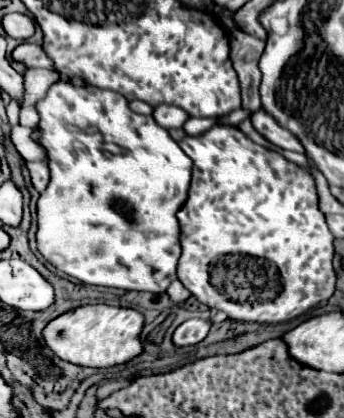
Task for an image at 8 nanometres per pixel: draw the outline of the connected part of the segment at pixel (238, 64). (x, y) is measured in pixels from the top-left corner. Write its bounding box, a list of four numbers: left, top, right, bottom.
[229,31,265,111]

